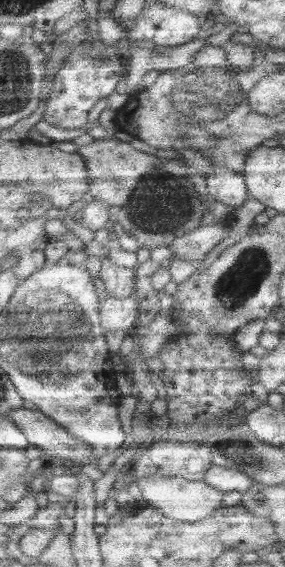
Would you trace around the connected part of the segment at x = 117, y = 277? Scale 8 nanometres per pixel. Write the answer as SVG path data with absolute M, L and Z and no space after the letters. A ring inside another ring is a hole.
M108 256L102 258L102 270L100 270L100 282L104 282L108 296L130 302L134 300L134 292L138 288L138 276L132 268L116 266Z

